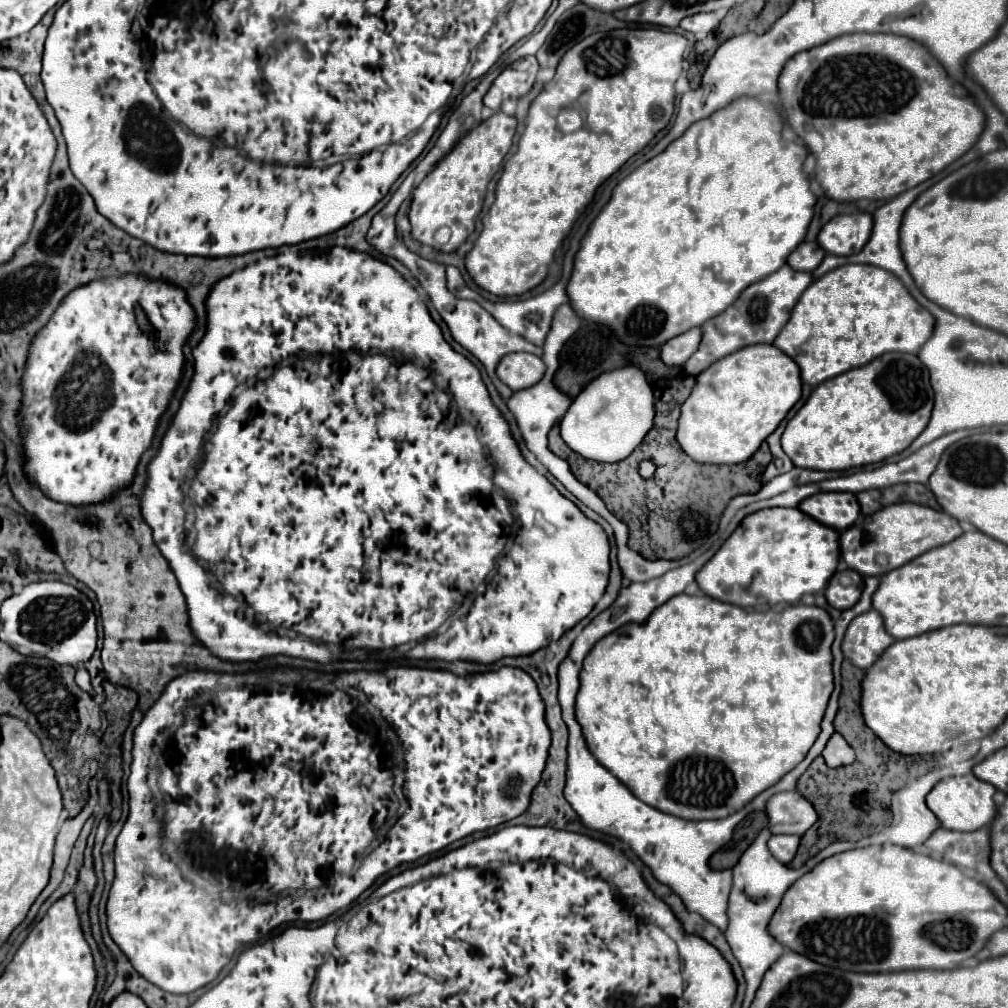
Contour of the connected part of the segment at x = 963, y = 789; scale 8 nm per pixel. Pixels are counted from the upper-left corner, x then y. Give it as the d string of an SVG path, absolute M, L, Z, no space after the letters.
M968 773L962 777L948 777L942 779L926 797L928 807L932 809L932 813L940 819L944 829L952 829L952 831L976 831L986 827L988 823L992 823L992 819L996 817L996 803L994 803L994 793L996 787L980 781L976 775Z

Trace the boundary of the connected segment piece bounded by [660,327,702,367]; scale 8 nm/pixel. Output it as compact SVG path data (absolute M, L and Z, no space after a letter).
M694 327L694 329L686 331L684 335L676 335L674 339L666 341L662 345L660 357L670 367L672 365L684 365L686 359L698 349L700 341L702 341L702 327Z

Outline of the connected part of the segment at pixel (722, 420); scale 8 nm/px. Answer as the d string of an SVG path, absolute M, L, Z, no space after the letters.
M772 343L742 347L694 379L696 385L682 405L676 440L698 463L732 465L750 459L802 395L800 367Z

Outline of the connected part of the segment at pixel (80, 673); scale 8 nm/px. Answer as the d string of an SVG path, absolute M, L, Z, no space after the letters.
M78 669L75 675L76 684L84 691L86 691L90 696L94 697L94 693L90 686L90 675L85 669Z

